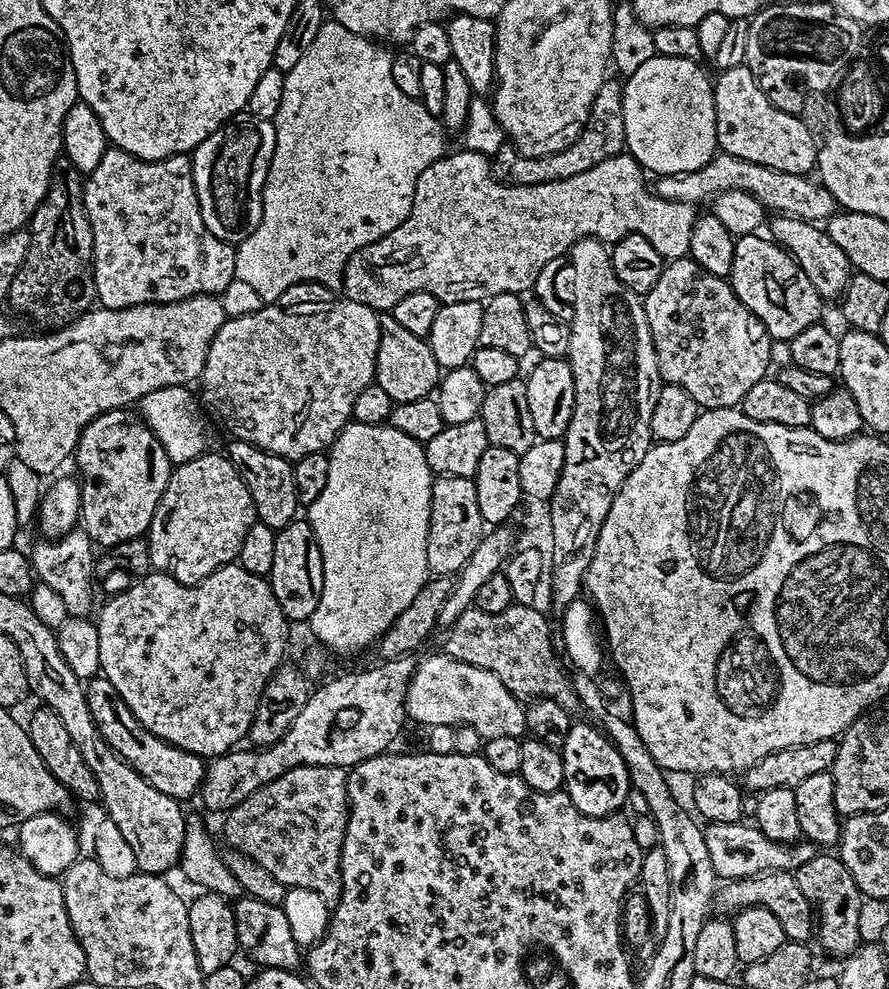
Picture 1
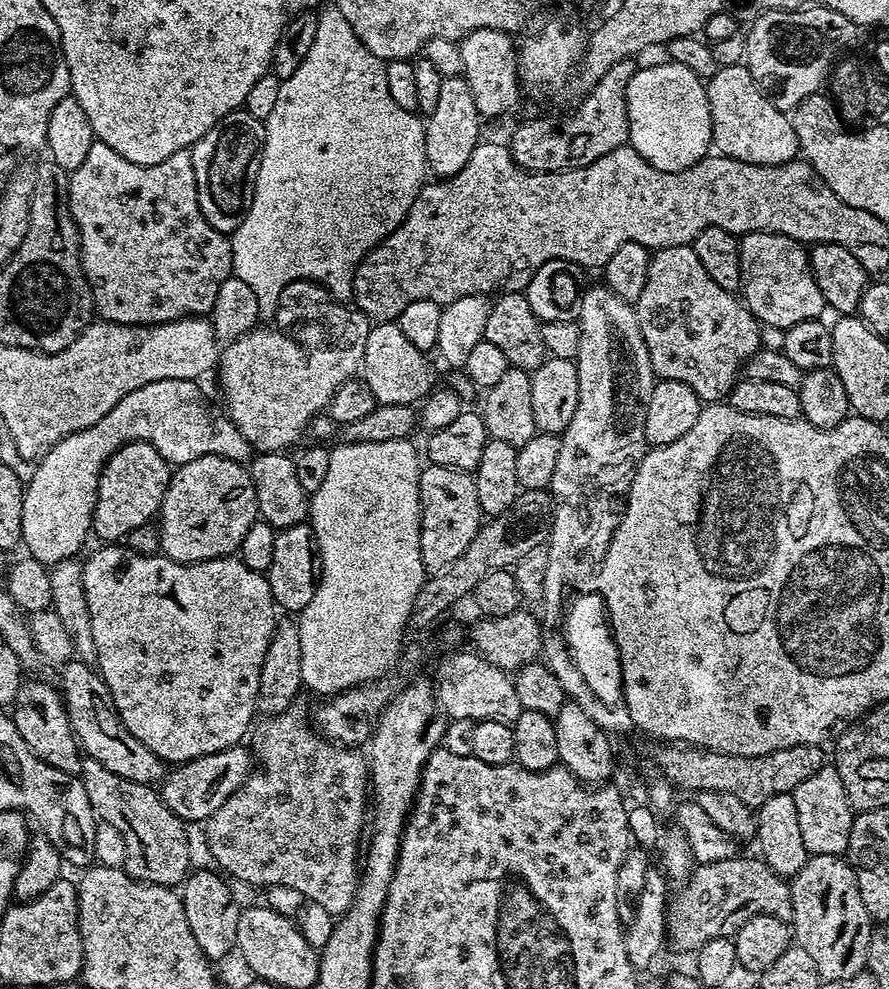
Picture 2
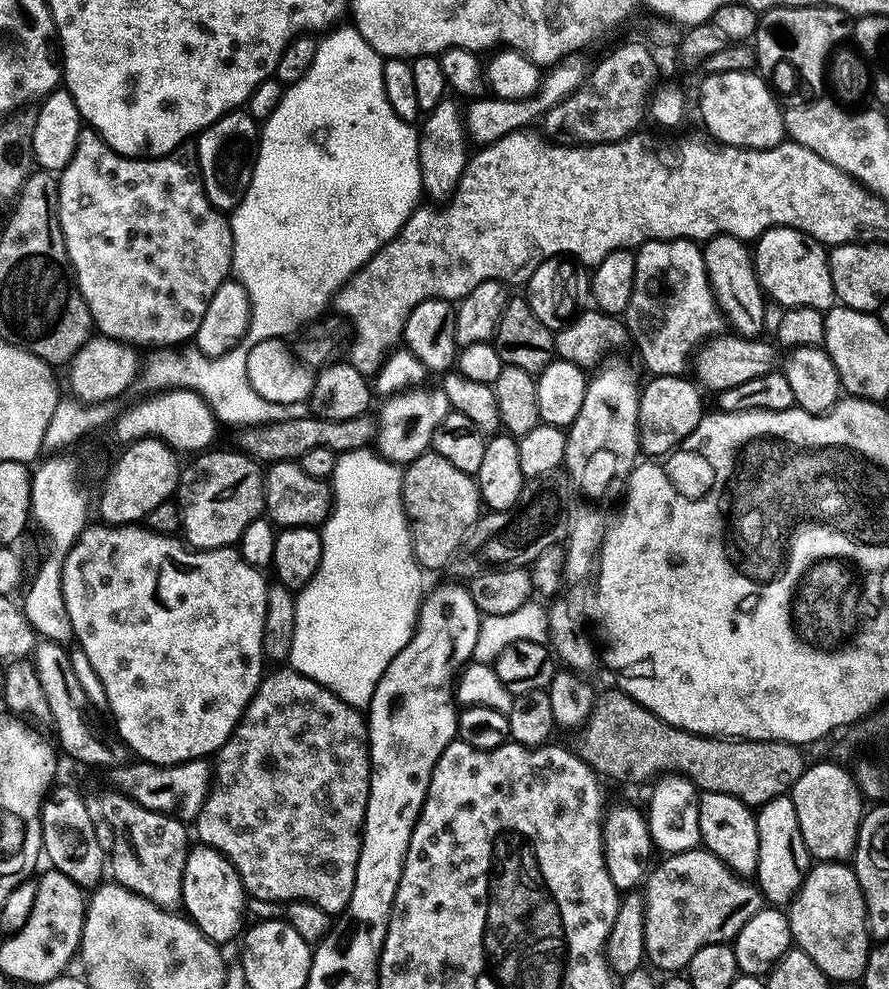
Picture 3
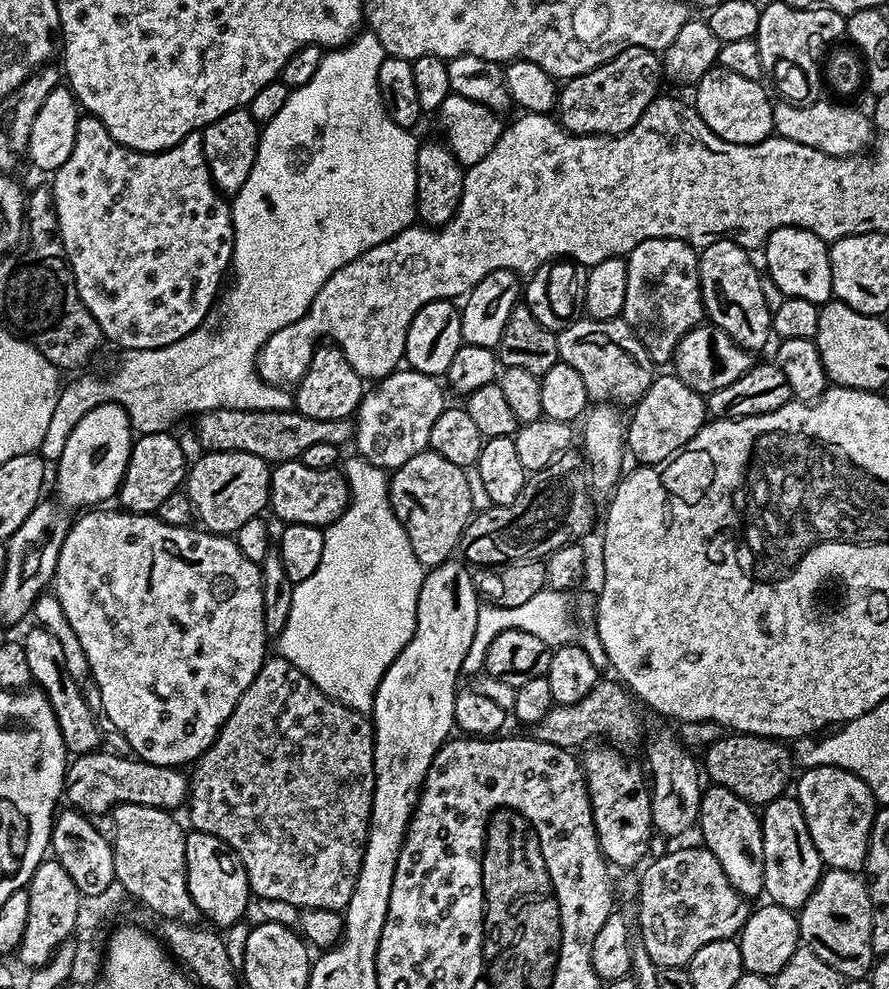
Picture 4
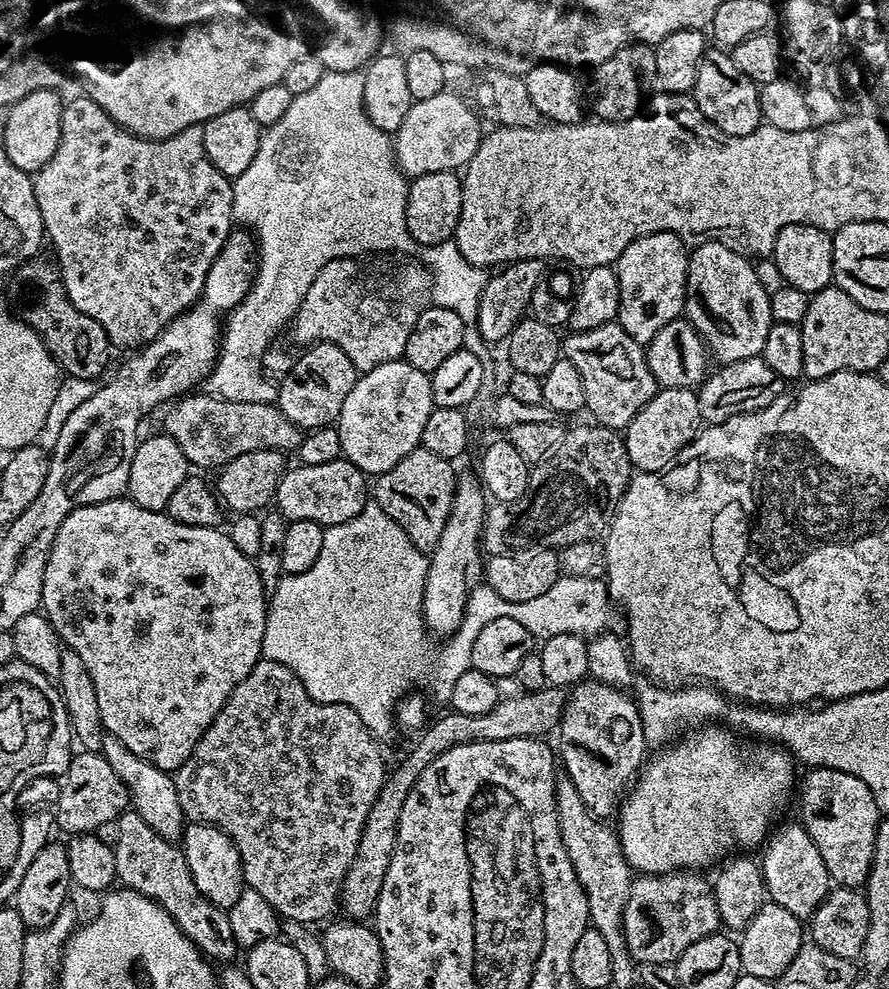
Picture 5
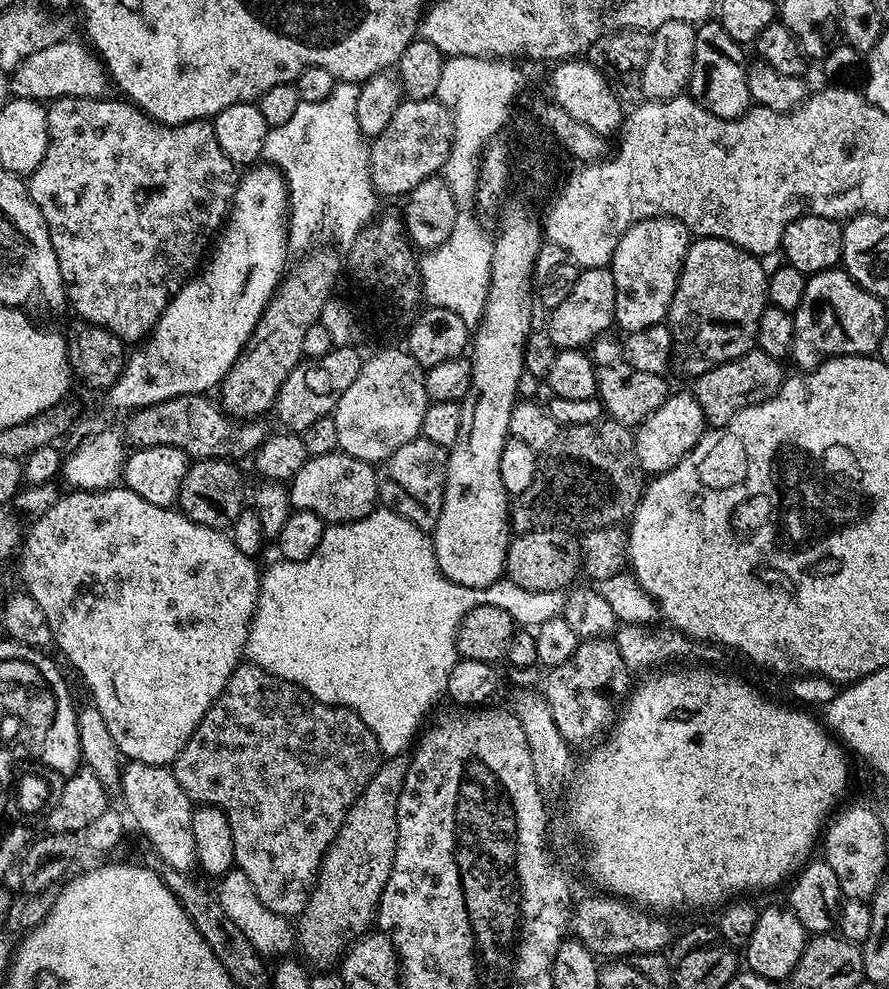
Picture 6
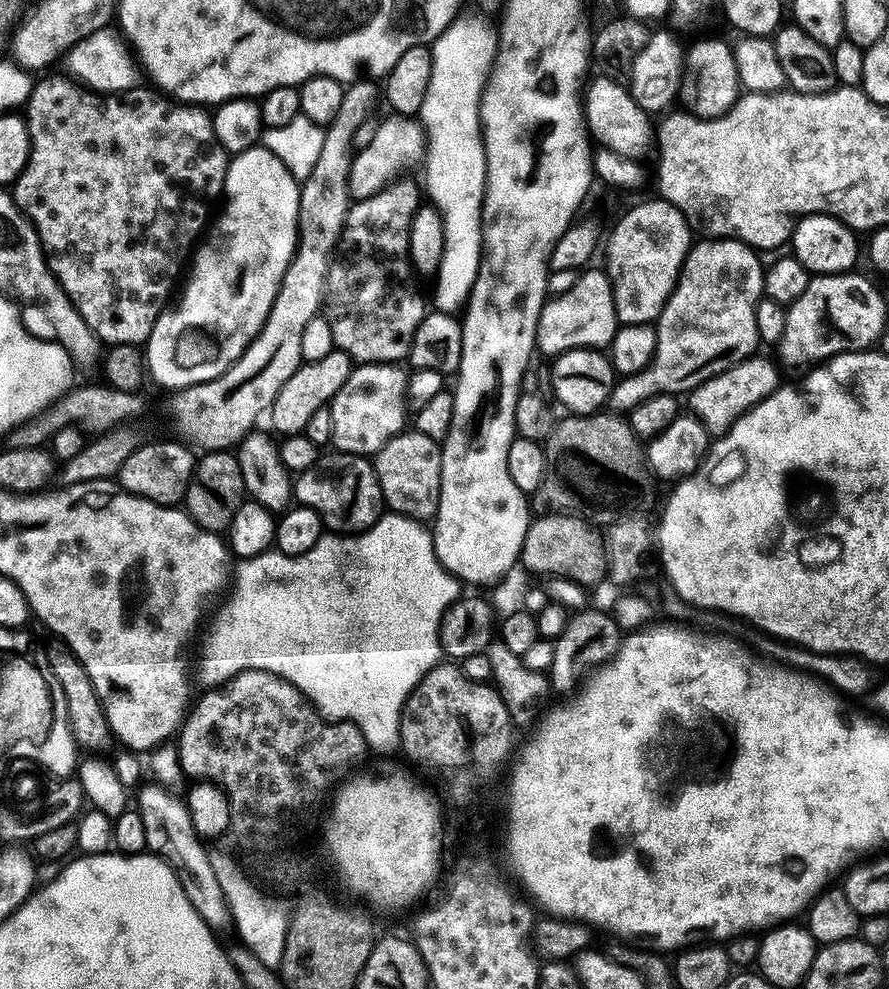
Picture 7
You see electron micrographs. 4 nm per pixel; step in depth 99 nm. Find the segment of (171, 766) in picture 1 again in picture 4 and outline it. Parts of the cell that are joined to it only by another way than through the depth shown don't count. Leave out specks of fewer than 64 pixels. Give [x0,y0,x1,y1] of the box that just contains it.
[22,627,102,754]

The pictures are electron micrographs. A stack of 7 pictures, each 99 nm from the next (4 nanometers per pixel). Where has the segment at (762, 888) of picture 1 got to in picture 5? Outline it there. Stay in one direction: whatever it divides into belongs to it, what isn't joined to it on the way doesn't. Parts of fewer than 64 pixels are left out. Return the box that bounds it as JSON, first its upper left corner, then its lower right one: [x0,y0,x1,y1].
[624,870,721,965]

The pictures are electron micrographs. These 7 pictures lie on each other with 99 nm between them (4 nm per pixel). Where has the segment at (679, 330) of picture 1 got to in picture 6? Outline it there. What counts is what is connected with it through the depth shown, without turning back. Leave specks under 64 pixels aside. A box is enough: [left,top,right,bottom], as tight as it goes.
[610,216,689,333]

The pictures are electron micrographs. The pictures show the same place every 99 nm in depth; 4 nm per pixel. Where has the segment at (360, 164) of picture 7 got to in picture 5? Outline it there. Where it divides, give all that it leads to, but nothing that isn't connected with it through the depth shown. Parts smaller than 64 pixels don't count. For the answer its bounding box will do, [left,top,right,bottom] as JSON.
[394,90,486,178]

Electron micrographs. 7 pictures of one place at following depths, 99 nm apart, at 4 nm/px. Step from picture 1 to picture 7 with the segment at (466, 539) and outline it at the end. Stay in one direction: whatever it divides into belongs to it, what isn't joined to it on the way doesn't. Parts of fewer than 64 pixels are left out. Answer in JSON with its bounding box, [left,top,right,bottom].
[374,430,442,522]

